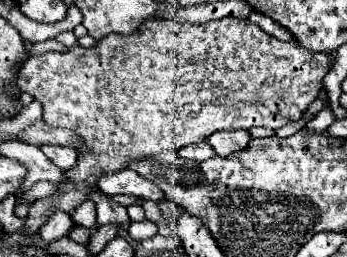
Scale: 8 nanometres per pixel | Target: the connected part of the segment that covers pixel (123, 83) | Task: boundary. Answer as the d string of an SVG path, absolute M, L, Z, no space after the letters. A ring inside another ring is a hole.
M223 17L203 25L173 19L151 19L145 21L137 33L107 35L91 49L75 45L67 53L47 51L39 57L27 59L17 77L19 91L31 93L43 103L43 119L49 125L75 131L87 145L87 151L79 153L77 165L67 171L69 183L59 183L61 193L33 203L25 219L27 231L39 233L43 217L53 207L69 213L87 199L89 189L101 175L125 169L127 161L151 157L161 151L179 151L181 147L199 143L207 135L221 129L285 127L289 121L299 119L299 115L315 101L319 89L323 87L321 81L329 63L329 53L313 53L301 45L283 43L267 35L255 23L233 17Z

